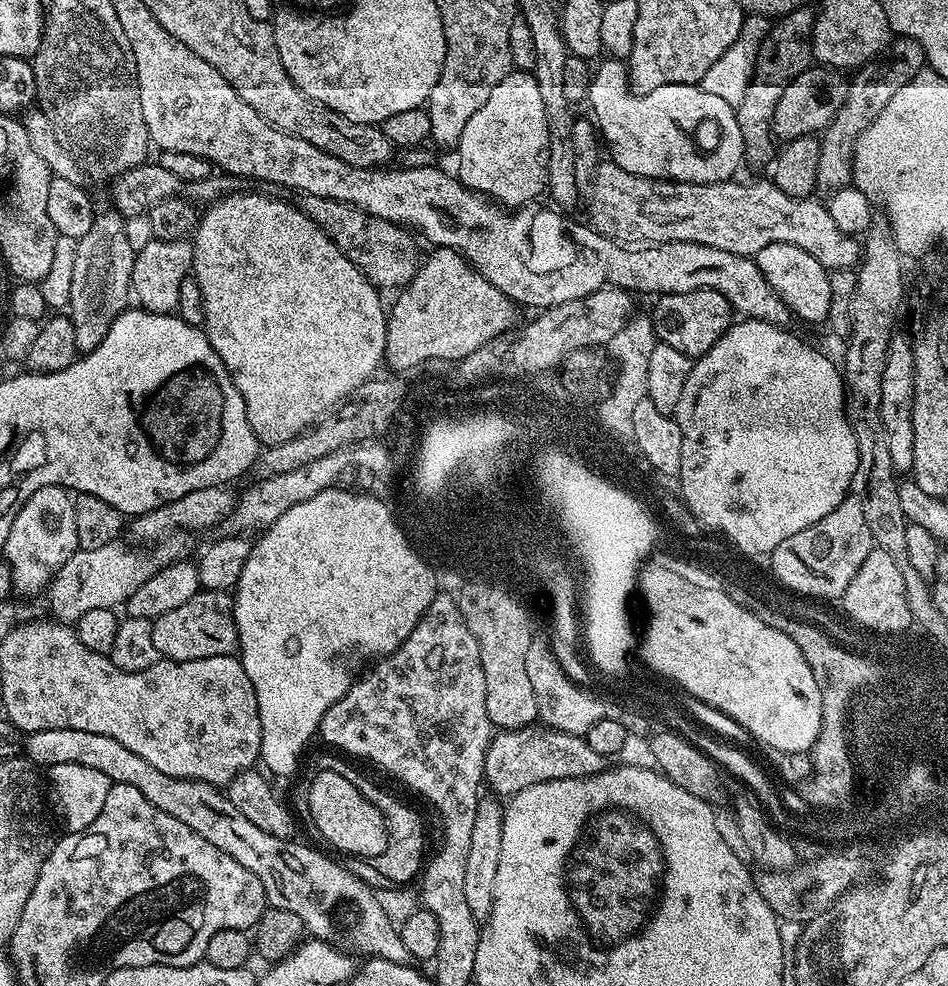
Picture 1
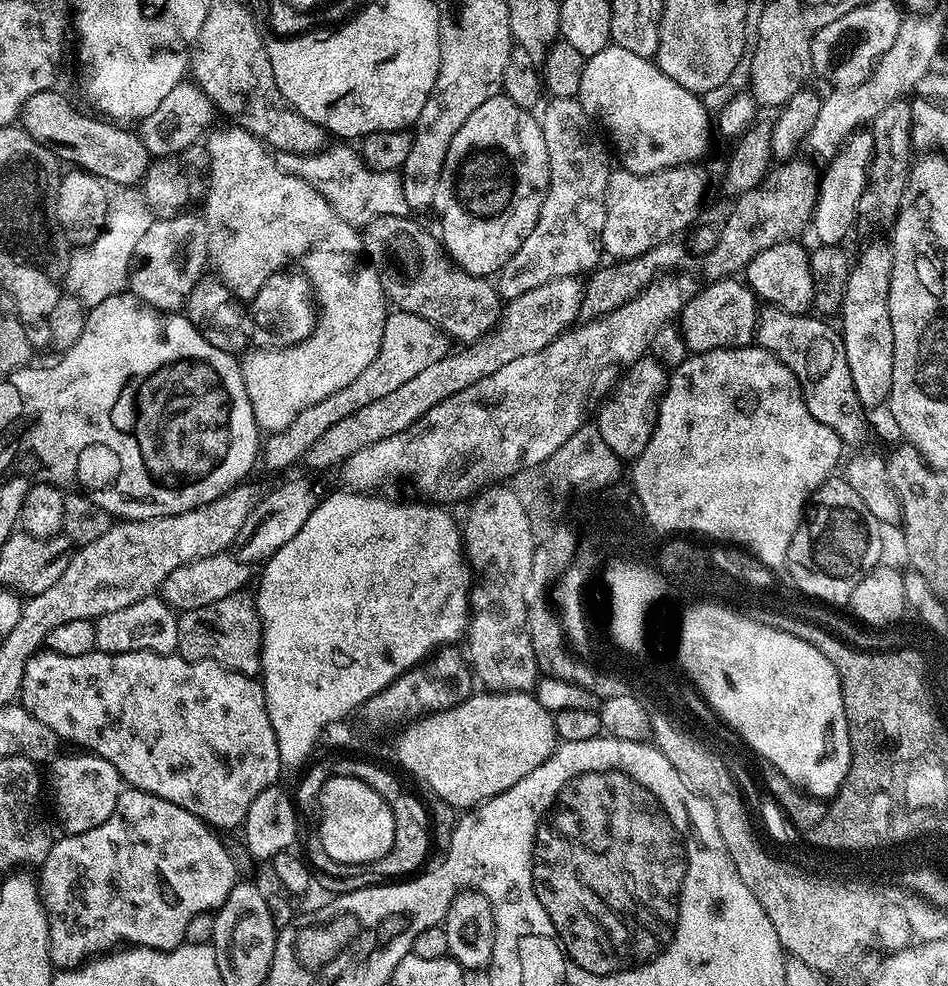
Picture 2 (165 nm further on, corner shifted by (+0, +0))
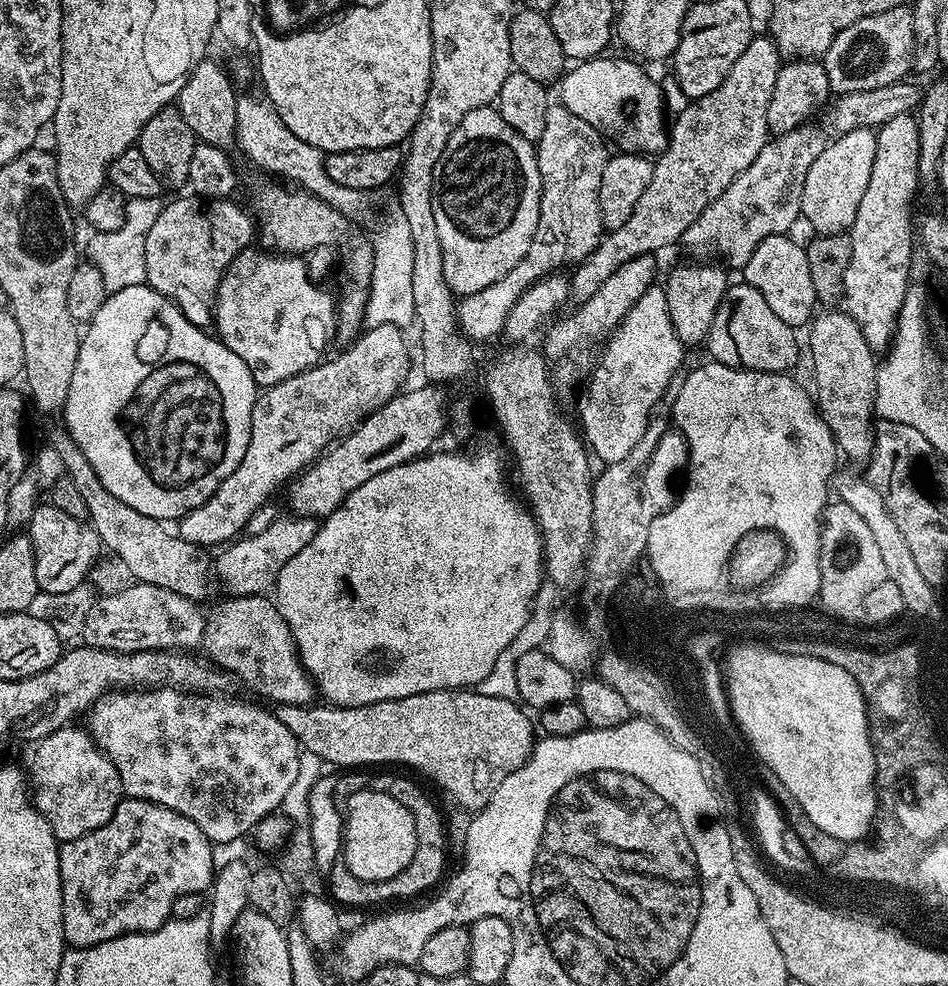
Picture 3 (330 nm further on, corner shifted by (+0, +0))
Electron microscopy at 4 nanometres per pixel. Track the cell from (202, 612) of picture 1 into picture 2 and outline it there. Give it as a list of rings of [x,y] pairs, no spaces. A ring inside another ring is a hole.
[[[247,591],[230,594],[222,602],[202,606],[202,610],[190,610],[178,616],[178,646],[176,652],[186,660],[209,660],[246,677],[261,675],[260,654],[264,631],[256,609],[256,597]]]

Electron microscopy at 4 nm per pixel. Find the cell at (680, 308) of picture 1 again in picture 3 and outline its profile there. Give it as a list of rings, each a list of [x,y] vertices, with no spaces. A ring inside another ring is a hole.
[[[743,282],[733,283],[729,287],[728,292],[722,298],[722,302],[718,306],[718,314],[714,314],[714,322],[708,331],[708,339],[706,341],[706,349],[713,361],[717,364],[725,364],[731,368],[748,368],[752,372],[782,372],[791,373],[792,367],[796,364],[800,352],[802,356],[802,344],[796,341],[798,336],[797,329],[792,328],[786,322],[782,322],[782,318],[778,318],[778,314],[774,314],[774,310],[770,310],[770,306],[766,303],[766,298],[762,298],[762,294],[758,294],[758,290],[754,290],[754,286]]]

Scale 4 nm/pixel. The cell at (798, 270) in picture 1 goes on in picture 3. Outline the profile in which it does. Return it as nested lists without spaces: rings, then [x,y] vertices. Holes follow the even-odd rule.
[[[791,235],[771,236],[766,238],[750,254],[750,258],[745,262],[742,269],[743,283],[754,286],[762,298],[766,298],[766,303],[782,322],[786,322],[790,327],[797,330],[803,329],[813,319],[817,311],[816,295],[814,294],[814,282],[810,278],[810,262],[803,243],[795,244]]]

